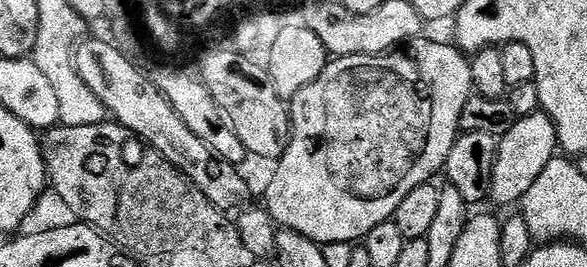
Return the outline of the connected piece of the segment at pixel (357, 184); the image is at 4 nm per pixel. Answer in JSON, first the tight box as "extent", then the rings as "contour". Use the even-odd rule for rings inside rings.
{"extent":[267,38,473,246],"contour":[[[420,38],[411,41],[402,50],[384,52],[381,56],[340,56],[328,62],[323,73],[313,82],[290,97],[291,141],[285,154],[274,165],[275,173],[267,184],[267,213],[280,229],[288,232],[299,232],[320,246],[333,242],[362,241],[373,230],[373,226],[381,226],[381,222],[392,219],[401,206],[403,199],[417,186],[428,183],[434,172],[442,173],[447,167],[449,150],[453,150],[456,140],[461,135],[459,123],[461,112],[465,110],[465,102],[473,95],[471,86],[471,61],[454,43],[442,44],[439,40]]]}

